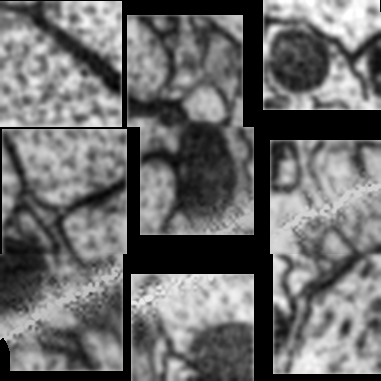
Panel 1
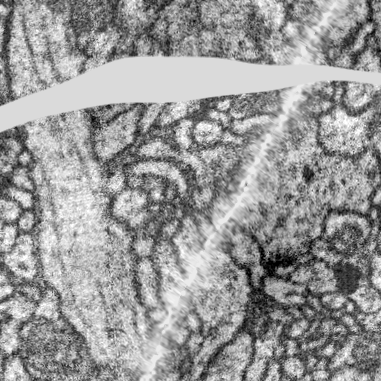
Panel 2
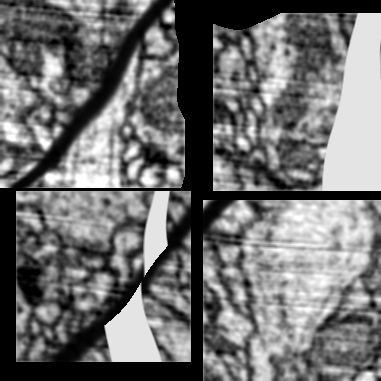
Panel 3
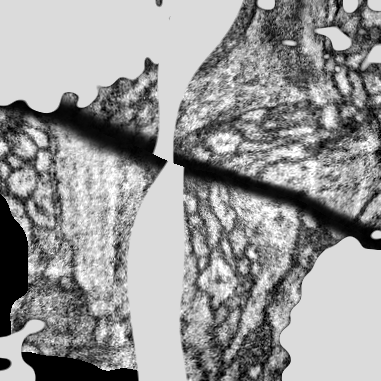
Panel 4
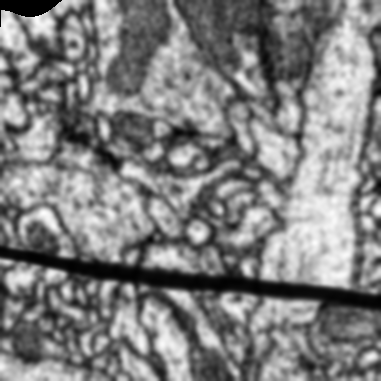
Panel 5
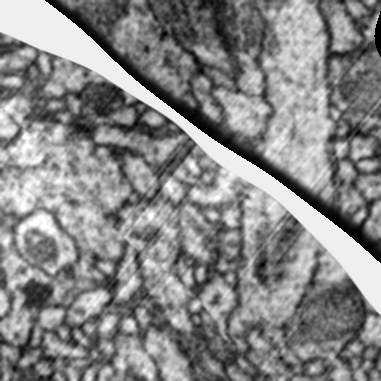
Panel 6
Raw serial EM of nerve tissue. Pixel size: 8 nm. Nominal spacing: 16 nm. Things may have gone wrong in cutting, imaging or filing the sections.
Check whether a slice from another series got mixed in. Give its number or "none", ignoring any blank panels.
1

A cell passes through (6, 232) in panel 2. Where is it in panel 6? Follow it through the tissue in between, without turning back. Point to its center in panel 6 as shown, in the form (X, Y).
(373, 187)

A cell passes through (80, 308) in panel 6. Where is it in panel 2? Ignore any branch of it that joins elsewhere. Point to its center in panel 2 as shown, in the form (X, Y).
(277, 290)

